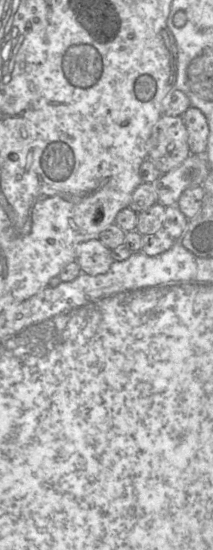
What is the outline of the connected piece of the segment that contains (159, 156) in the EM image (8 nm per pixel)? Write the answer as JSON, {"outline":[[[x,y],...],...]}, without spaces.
{"outline":[[[162,116],[152,129],[148,142],[149,159],[165,174],[191,155],[188,132],[181,116]]]}

